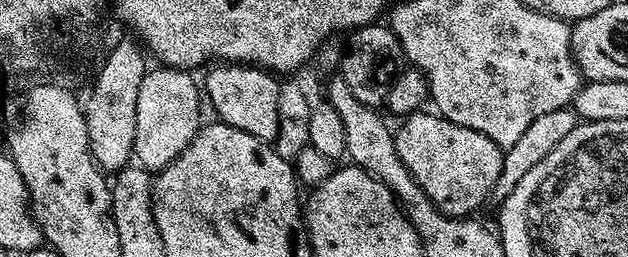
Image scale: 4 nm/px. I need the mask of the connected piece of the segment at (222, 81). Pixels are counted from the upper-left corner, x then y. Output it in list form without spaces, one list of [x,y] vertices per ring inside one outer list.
[[[217,63],[212,66],[213,70],[203,81],[203,93],[213,104],[213,109],[217,112],[216,120],[222,125],[239,127],[239,131],[247,131],[247,135],[255,135],[255,139],[272,142],[277,137],[279,131],[279,91],[281,81],[270,70],[259,69],[256,65],[242,65],[240,63]]]

